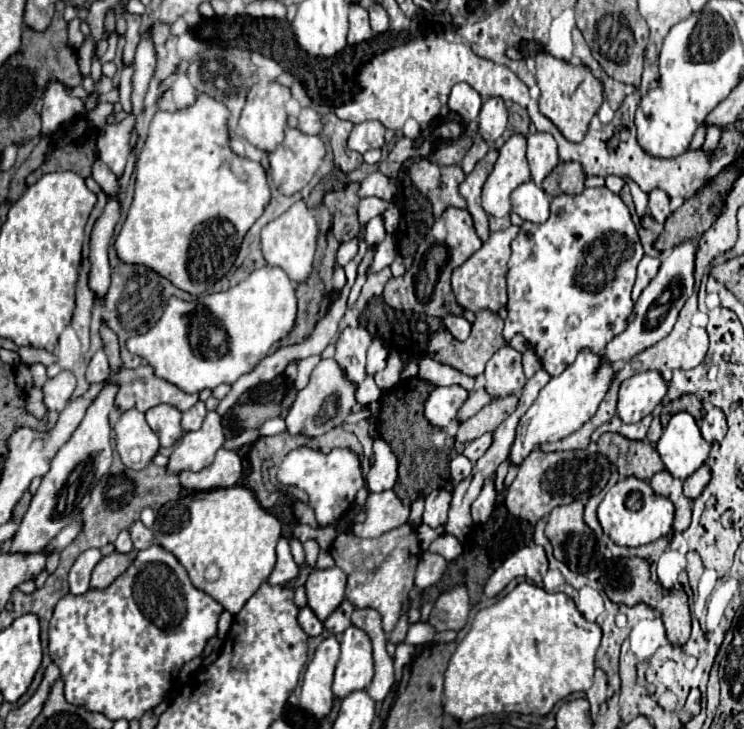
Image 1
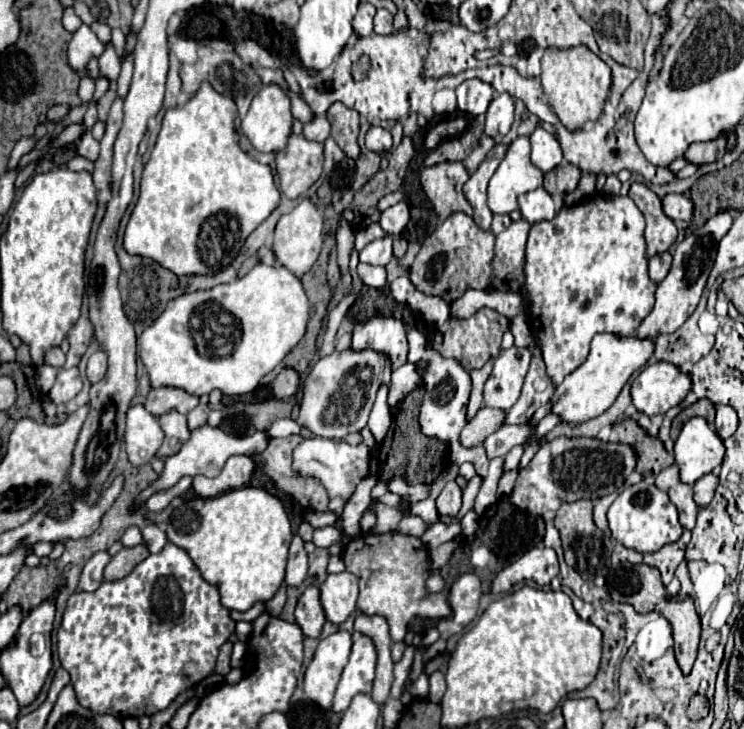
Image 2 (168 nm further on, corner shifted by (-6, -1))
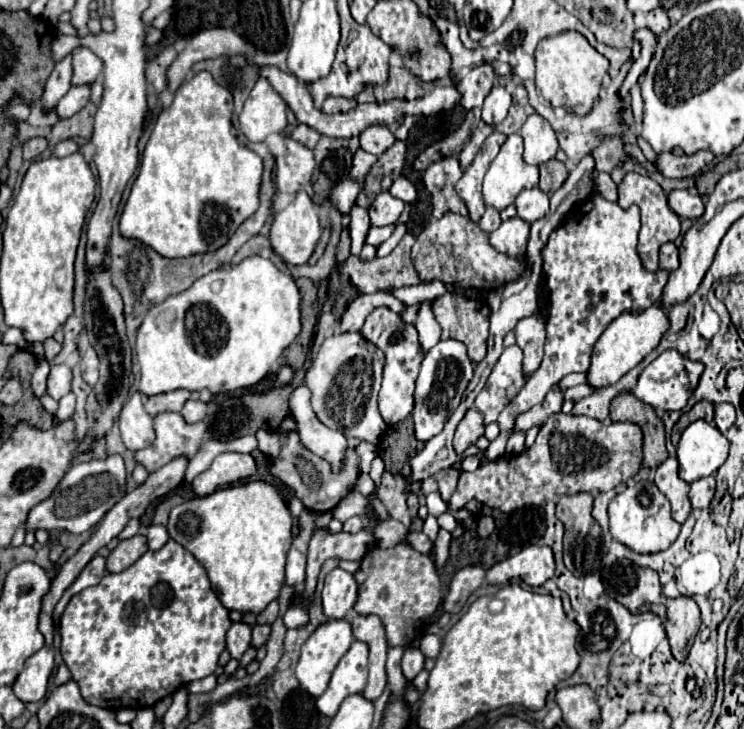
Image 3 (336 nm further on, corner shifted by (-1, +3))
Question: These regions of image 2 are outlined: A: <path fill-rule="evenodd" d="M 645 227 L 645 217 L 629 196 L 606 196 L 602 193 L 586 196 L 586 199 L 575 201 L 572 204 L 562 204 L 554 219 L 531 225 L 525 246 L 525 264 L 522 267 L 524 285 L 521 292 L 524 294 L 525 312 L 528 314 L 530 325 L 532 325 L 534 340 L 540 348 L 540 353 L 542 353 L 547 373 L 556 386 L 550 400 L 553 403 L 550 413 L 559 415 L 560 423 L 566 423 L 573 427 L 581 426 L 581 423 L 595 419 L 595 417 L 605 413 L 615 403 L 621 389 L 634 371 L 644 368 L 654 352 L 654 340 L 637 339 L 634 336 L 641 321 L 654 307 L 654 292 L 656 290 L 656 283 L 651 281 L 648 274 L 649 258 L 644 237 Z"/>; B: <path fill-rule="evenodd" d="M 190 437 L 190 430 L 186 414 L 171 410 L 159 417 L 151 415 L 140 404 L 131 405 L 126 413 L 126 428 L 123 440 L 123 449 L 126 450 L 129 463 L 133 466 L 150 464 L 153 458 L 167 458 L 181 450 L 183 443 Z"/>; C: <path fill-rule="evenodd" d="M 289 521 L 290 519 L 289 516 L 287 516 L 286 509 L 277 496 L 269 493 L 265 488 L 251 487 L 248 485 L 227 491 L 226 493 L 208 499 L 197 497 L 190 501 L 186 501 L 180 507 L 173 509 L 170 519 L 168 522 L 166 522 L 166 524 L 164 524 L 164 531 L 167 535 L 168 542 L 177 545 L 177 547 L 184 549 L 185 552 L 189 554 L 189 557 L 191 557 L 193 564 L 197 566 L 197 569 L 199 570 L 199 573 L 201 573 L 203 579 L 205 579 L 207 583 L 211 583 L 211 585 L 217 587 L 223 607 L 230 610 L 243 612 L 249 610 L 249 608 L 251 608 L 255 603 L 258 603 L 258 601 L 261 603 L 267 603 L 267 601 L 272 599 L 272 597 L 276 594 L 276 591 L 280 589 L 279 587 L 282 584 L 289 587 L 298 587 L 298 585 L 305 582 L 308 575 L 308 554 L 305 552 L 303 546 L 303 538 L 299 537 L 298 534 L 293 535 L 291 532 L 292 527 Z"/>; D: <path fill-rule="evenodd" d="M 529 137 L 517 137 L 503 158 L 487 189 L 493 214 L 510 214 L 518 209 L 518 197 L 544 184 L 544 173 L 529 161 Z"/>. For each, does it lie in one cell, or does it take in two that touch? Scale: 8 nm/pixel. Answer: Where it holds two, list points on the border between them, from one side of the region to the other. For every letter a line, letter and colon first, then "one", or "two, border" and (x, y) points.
A: two, border (633, 336), (618, 337), (609, 332), (599, 332), (590, 341), (584, 359), (557, 386)
B: two, border (158, 417), (157, 422), (162, 431), (163, 440), (156, 451), (156, 457)
C: two, border (294, 535), (287, 549), (283, 577), (284, 583)
D: one

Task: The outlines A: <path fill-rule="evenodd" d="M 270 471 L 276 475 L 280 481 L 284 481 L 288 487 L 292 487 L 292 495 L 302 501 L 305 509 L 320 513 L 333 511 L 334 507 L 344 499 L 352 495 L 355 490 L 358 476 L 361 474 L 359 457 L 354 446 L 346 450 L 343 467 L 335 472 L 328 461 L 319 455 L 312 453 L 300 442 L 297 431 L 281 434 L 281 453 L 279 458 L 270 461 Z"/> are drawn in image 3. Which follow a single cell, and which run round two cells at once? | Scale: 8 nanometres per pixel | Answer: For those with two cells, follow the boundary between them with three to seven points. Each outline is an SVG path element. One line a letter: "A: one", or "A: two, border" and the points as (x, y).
A: one

